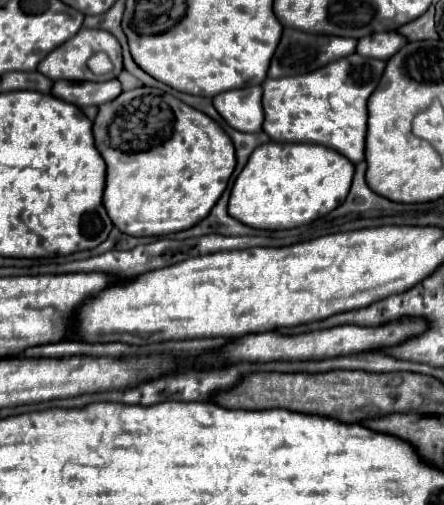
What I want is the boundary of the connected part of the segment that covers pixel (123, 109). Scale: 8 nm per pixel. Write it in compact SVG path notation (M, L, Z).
M150 87L120 93L114 101L100 105L92 131L96 149L106 161L104 207L112 223L122 233L134 237L168 235L200 223L220 199L236 165L232 141L216 121L180 99L156 93Z

